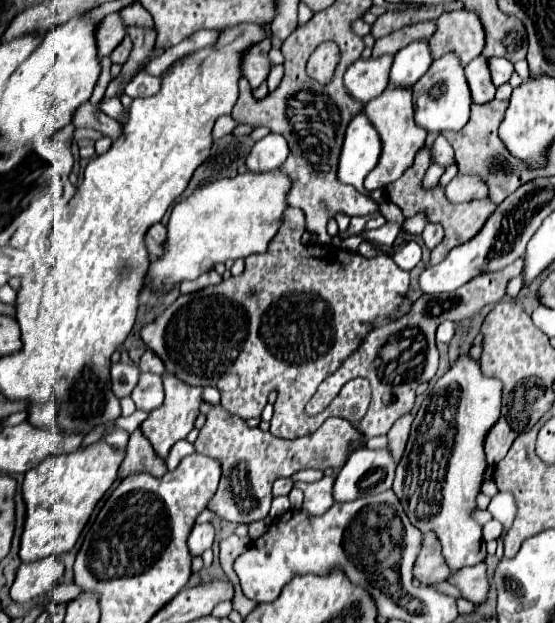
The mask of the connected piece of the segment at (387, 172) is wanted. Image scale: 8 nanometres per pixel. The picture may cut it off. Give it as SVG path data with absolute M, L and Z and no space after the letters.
M390 84L380 96L376 96L374 100L370 100L366 104L364 114L376 126L376 130L378 130L378 134L382 138L382 156L380 156L380 162L378 162L376 170L372 170L372 174L368 174L368 178L364 180L365 189L368 192L372 192L372 190L384 188L388 182L394 182L396 178L400 178L400 174L412 164L416 152L424 146L426 130L422 130L414 122L412 88L400 88L400 86Z

